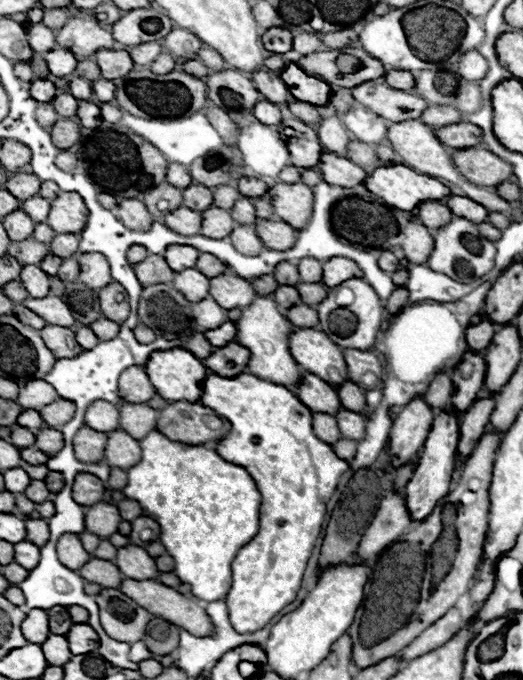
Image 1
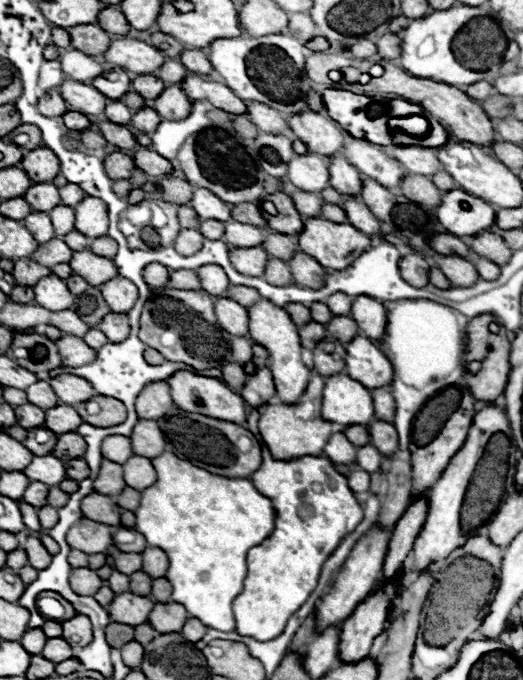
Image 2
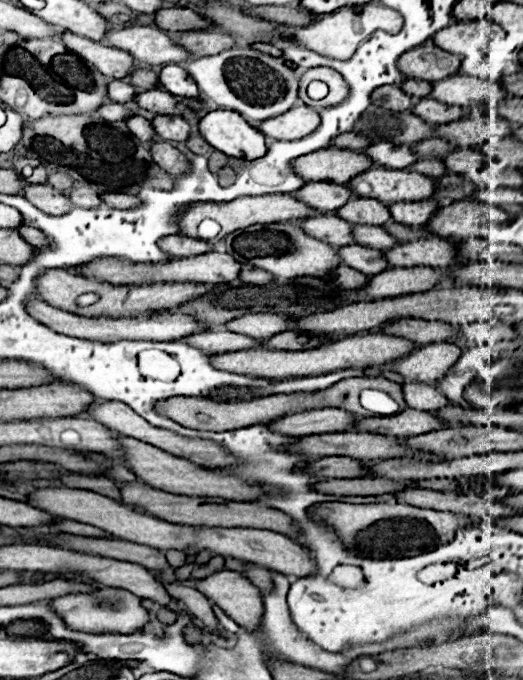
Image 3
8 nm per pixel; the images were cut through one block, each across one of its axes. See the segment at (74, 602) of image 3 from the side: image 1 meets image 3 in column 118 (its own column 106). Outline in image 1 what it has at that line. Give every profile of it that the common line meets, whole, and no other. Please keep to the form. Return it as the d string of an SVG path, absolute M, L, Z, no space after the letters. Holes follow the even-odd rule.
M104 588L94 598L100 608L102 628L110 638L128 644L134 644L144 638L146 626L152 618L148 610L138 606L132 598L128 598L116 588Z

